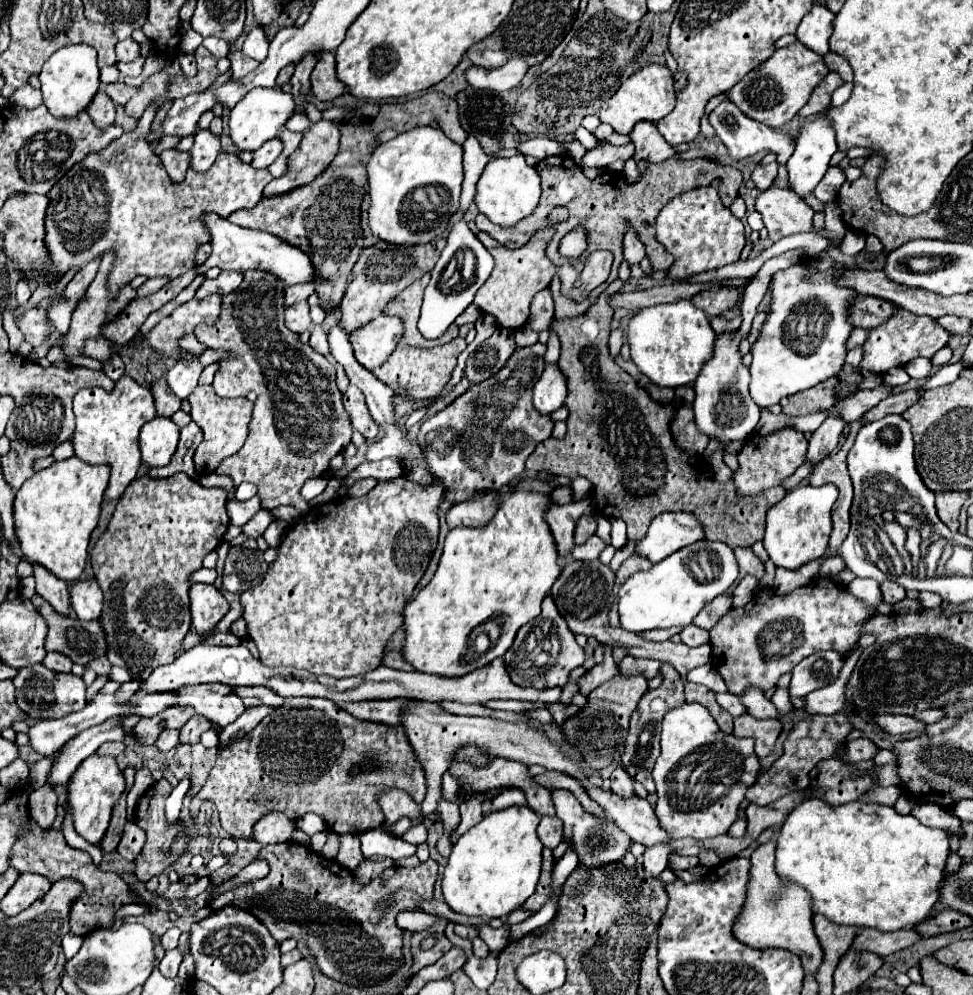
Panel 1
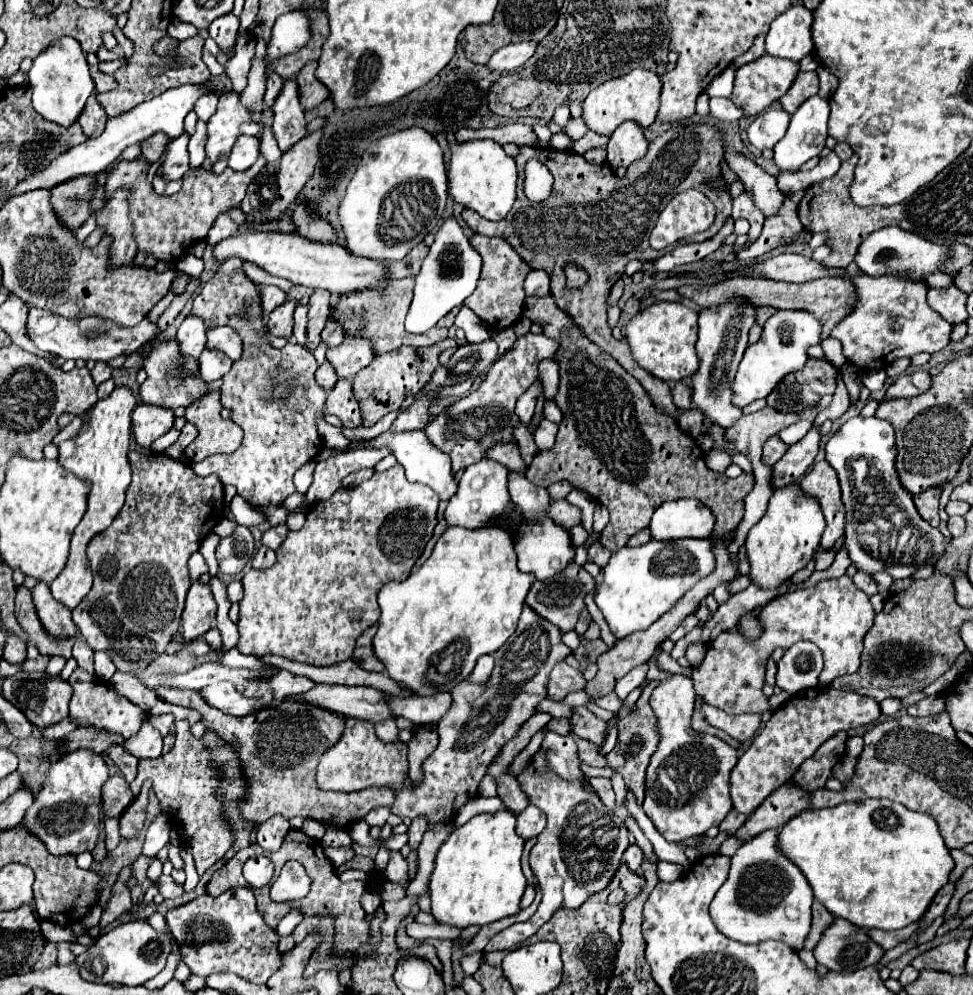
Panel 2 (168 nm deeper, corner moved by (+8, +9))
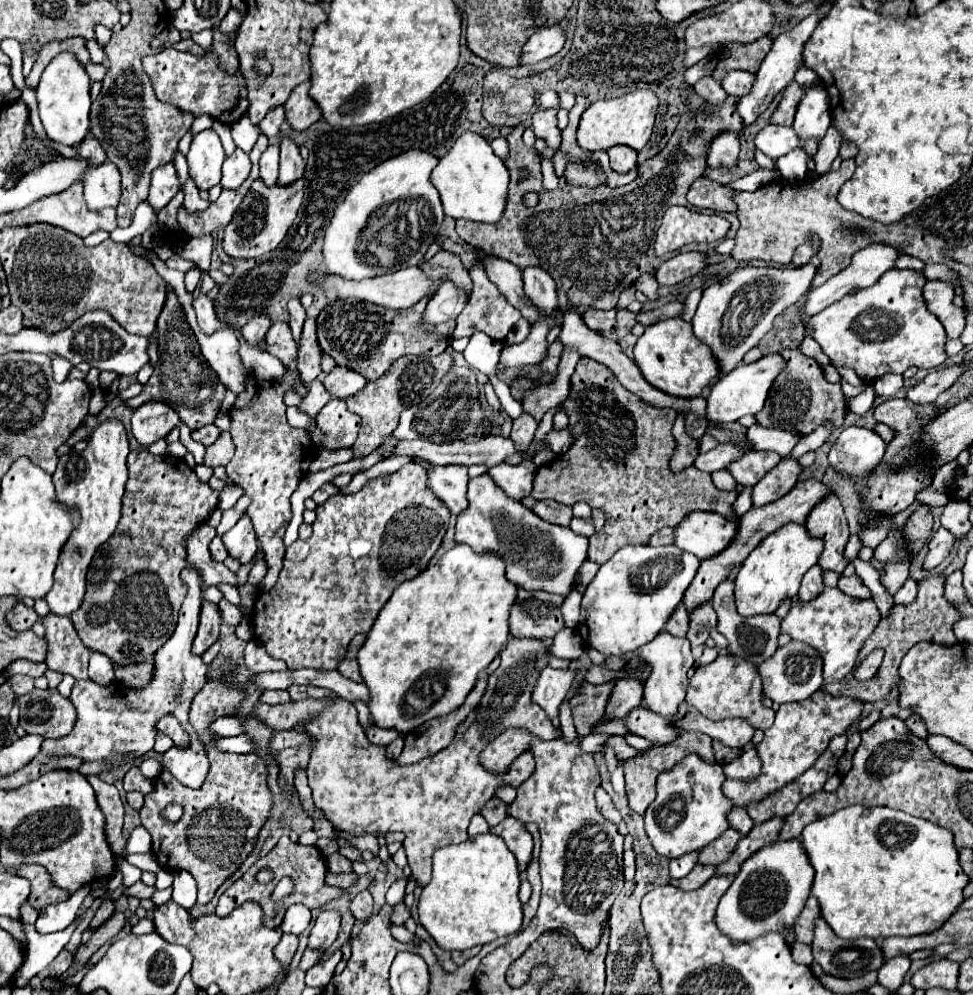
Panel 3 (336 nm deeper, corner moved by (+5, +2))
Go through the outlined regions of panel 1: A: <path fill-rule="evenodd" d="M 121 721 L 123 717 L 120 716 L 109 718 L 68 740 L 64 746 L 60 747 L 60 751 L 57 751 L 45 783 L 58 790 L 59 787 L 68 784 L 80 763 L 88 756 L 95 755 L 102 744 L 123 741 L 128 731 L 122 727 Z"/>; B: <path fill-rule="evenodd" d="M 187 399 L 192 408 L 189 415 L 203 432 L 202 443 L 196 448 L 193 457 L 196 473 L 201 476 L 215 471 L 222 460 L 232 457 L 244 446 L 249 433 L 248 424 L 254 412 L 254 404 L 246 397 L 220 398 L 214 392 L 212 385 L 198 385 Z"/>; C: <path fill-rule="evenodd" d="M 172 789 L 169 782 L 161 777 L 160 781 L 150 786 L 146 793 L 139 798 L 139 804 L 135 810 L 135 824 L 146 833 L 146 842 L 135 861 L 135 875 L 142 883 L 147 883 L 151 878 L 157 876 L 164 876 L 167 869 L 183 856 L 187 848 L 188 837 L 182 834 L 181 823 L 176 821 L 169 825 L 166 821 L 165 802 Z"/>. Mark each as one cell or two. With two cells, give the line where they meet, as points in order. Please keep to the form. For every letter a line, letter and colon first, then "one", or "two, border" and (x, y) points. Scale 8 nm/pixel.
A: one
B: one
C: one

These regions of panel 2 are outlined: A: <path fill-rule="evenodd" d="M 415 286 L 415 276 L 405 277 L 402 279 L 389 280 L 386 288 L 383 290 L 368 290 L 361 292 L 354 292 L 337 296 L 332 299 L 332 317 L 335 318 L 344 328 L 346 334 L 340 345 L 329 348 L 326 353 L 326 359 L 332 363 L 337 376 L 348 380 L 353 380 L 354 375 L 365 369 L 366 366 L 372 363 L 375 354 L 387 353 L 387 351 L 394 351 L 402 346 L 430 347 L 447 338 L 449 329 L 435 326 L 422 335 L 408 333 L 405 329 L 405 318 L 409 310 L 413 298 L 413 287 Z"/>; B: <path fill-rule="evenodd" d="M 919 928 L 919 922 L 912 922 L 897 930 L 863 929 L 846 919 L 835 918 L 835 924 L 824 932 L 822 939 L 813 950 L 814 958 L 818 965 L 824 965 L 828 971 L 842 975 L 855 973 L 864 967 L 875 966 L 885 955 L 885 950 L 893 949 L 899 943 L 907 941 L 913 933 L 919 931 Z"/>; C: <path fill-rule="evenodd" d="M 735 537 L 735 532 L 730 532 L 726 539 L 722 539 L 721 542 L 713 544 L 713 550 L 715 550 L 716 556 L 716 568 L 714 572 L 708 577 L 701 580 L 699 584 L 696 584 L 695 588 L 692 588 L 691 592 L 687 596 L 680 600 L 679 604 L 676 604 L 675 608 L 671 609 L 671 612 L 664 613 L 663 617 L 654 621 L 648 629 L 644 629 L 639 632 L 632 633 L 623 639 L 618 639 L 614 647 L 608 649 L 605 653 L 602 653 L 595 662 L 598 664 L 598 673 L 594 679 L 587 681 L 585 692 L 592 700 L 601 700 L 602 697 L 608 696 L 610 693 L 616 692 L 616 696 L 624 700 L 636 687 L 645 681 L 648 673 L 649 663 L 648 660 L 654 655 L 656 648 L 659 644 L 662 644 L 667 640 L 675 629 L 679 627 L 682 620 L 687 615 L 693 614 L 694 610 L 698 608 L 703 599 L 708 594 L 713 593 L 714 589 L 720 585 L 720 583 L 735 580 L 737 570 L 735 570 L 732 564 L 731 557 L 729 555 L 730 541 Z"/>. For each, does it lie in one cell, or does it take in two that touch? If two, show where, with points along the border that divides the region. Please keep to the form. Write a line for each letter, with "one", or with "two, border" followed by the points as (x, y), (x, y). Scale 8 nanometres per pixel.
A: two, border (346, 335), (348, 333), (356, 333), (367, 337), (371, 341), (375, 353)
B: two, border (866, 929), (866, 933), (884, 950)
C: two, border (646, 663), (641, 662), (620, 678), (615, 684), (615, 691)

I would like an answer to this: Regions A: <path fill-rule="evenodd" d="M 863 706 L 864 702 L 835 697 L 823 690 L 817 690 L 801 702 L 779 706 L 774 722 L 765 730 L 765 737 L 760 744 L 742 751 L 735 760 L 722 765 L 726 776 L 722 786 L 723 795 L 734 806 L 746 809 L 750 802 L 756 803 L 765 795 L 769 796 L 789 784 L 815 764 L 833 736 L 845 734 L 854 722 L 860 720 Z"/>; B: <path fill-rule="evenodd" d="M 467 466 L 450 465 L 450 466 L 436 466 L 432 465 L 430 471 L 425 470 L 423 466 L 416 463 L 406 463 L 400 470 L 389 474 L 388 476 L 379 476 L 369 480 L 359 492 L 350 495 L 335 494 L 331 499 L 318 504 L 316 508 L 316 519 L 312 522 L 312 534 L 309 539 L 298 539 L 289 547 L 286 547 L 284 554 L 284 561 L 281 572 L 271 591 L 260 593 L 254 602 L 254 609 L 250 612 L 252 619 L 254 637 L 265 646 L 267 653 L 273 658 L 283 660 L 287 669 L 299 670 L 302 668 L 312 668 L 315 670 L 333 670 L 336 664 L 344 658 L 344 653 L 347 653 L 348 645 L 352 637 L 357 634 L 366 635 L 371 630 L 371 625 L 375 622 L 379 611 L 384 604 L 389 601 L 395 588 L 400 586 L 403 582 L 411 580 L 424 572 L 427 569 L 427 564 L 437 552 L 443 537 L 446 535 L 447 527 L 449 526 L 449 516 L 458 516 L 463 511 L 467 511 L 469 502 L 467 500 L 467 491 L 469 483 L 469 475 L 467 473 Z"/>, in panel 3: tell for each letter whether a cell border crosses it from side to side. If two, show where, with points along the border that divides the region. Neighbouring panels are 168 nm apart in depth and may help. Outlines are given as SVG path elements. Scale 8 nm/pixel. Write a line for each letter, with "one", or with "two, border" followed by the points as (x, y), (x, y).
A: two, border (756, 747), (756, 754), (761, 762), (760, 774), (750, 780), (726, 779)
B: two, border (428, 471), (427, 482), (430, 489), (450, 513)

